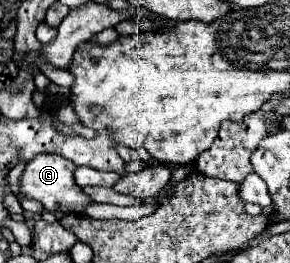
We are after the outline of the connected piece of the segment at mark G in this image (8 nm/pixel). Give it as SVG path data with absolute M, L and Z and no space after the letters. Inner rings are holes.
M39 153L33 161L25 165L25 171L19 179L19 197L35 199L39 201L47 211L55 213L81 213L91 199L81 191L79 185L73 181L73 169L75 165L63 159L61 155L55 153Z

